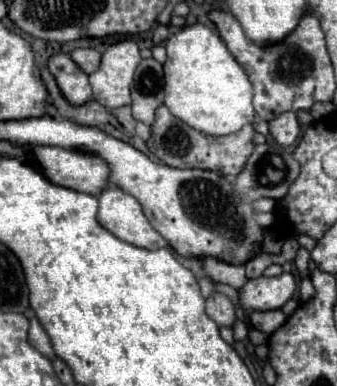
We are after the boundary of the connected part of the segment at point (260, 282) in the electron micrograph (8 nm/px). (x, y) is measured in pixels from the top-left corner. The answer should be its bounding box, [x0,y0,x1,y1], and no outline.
[240,274,296,312]

